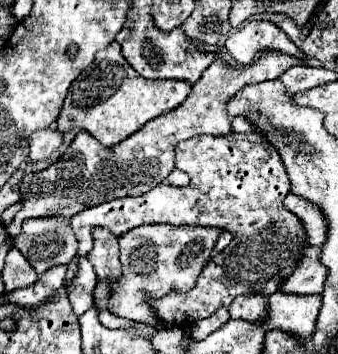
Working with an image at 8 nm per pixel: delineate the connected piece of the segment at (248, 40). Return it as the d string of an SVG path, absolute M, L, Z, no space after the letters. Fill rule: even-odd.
M251 20L245 24L245 28L231 34L225 44L225 50L239 64L251 64L259 52L269 52L269 50L289 54L301 60L305 58L305 54L301 54L301 50L287 38L287 34L281 28L261 20Z

